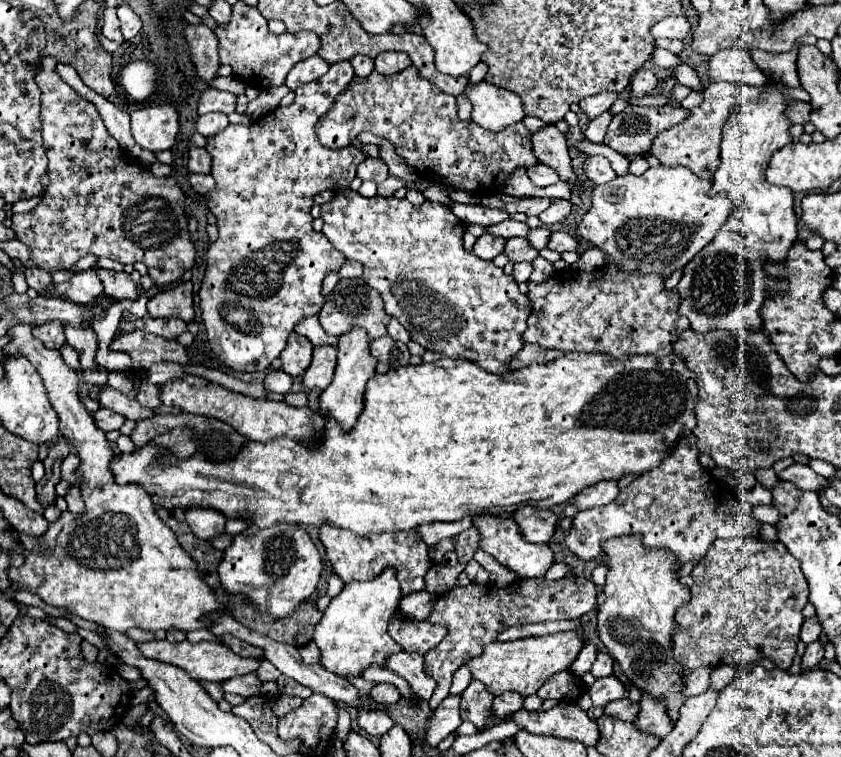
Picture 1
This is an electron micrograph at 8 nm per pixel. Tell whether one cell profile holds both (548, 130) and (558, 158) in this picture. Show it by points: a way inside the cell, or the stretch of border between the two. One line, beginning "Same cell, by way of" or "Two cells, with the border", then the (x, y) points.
Same cell, by way of (548, 142)

